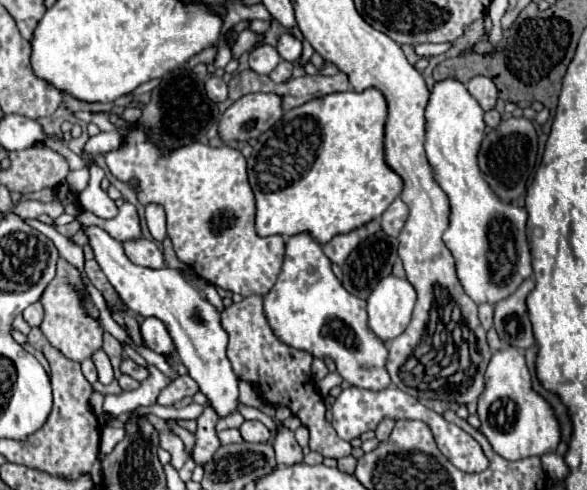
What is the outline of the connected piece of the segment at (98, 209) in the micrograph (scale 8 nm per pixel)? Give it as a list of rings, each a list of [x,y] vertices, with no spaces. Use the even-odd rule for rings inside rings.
[[[89,161],[89,173],[91,173],[91,179],[89,179],[89,185],[85,191],[81,191],[79,195],[79,201],[83,205],[83,209],[95,213],[97,217],[103,217],[103,219],[109,219],[109,217],[115,217],[117,215],[117,205],[115,201],[101,189],[101,181],[105,179],[105,173],[101,167],[97,167],[93,161]]]

